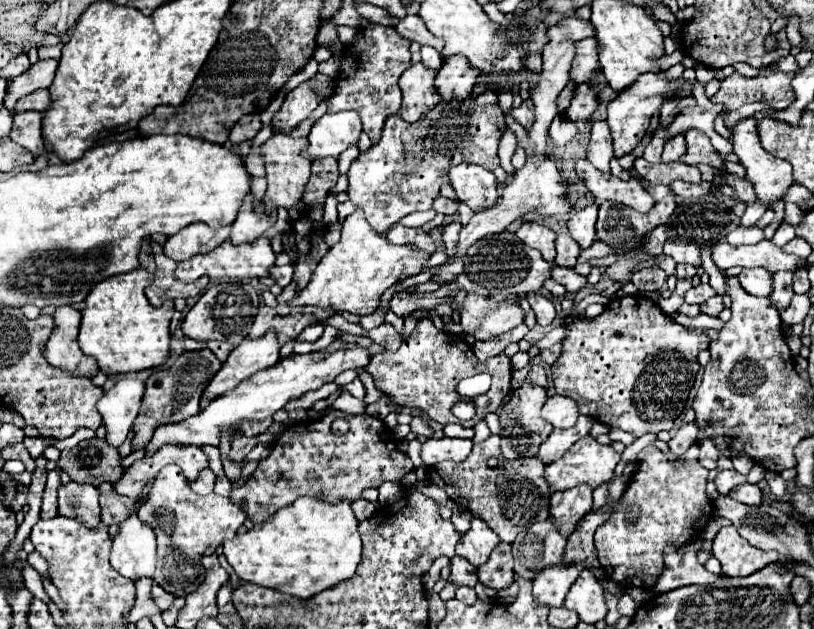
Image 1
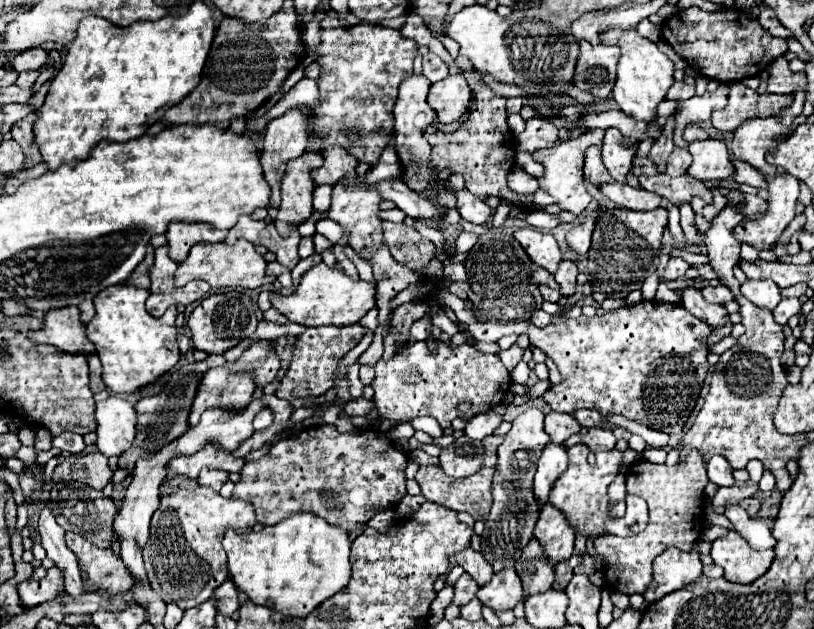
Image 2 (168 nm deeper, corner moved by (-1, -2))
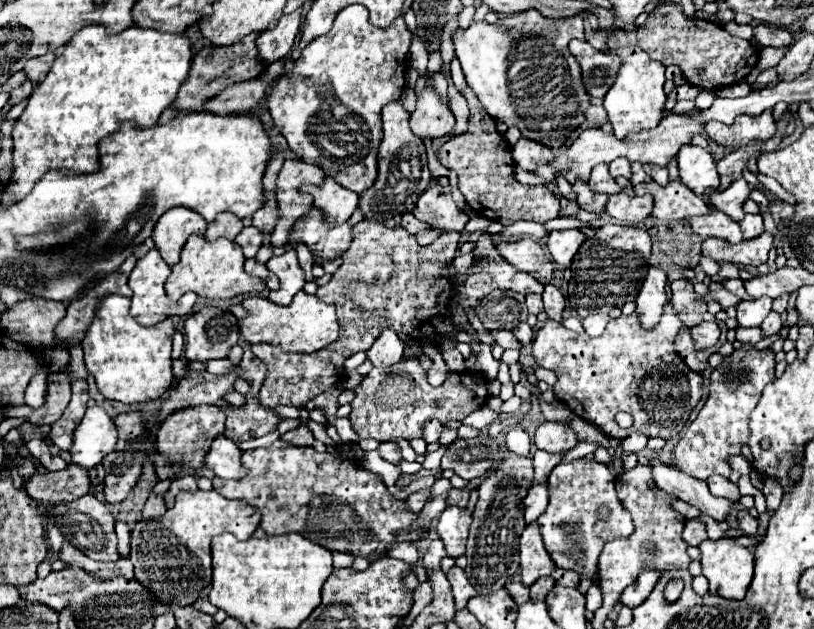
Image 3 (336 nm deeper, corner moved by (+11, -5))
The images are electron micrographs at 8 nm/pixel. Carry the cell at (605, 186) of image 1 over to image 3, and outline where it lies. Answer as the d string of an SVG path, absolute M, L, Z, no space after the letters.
M624 191L610 195L608 203L606 203L606 213L618 221L622 221L624 225L638 225L642 223L650 211L652 211L652 197L650 195L642 195L642 197L628 197Z

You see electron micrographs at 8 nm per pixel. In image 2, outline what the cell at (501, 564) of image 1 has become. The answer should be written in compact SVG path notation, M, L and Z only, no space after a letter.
M508 568L502 574L494 574L490 584L482 586L478 590L478 600L492 608L494 612L506 612L506 610L514 610L516 604L524 602L524 590L522 590L522 582L516 574L514 568Z

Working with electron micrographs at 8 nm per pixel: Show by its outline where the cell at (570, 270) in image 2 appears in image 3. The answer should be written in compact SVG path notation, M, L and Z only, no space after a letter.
M548 283L548 285L544 287L542 297L544 297L544 311L548 313L548 317L554 319L554 321L562 321L562 311L564 311L564 307L566 307L566 299L564 299L564 295L560 293L560 289L558 289L556 285Z

